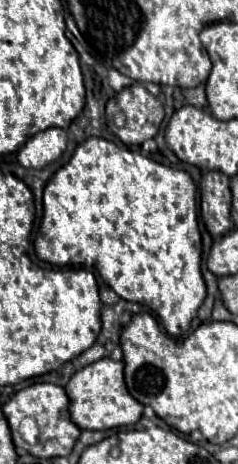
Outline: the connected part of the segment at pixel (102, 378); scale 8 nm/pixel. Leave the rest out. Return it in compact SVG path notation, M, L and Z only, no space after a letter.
M110 357L90 363L78 373L74 373L66 385L66 393L70 399L70 419L80 429L104 431L104 429L134 425L142 417L142 411L144 411L144 405L132 399L132 395L126 389L124 363L112 361Z

